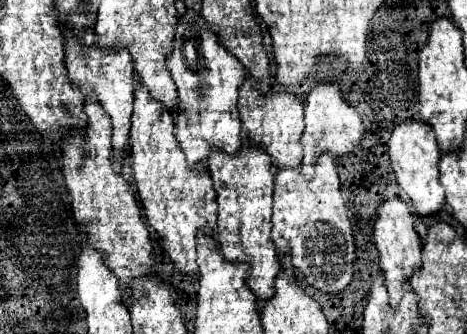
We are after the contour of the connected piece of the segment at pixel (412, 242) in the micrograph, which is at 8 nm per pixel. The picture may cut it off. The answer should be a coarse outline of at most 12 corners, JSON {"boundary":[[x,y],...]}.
{"boundary":[[401,199],[377,209],[373,229],[389,305],[421,269],[421,239]]}

